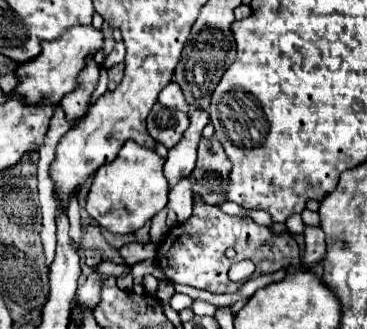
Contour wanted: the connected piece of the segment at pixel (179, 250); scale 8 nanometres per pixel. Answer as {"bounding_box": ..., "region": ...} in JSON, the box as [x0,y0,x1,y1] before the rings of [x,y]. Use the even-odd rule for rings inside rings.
{"bounding_box":[156,195,300,293],"region":[[[200,195],[194,197],[192,217],[188,221],[180,223],[178,229],[182,229],[182,233],[178,235],[176,229],[172,229],[156,253],[156,261],[162,267],[164,277],[172,283],[206,289],[210,293],[236,293],[236,291],[240,291],[244,281],[234,283],[228,279],[228,269],[234,261],[252,259],[256,265],[256,271],[252,277],[260,277],[264,273],[274,273],[286,265],[300,263],[298,243],[294,241],[292,233],[288,233],[288,231],[274,233],[270,227],[256,225],[250,219],[226,215],[220,207],[204,203]],[[228,247],[236,249],[238,259],[228,259],[224,255],[224,251]]]}

